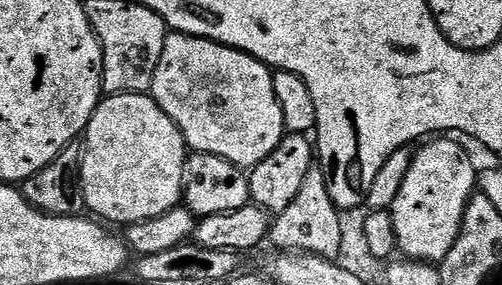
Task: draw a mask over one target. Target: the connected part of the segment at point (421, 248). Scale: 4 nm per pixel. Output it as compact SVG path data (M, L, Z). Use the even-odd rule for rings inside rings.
M454 138L431 139L426 142L431 144L423 143L421 145L423 148L414 152L414 161L412 166L408 166L408 174L404 174L400 194L396 194L396 202L388 210L392 218L392 226L396 226L398 252L407 260L425 261L434 266L446 257L448 250L452 250L460 234L464 210L479 187L479 169L474 169L469 154L456 141L450 139Z

